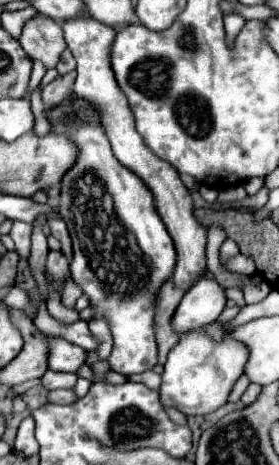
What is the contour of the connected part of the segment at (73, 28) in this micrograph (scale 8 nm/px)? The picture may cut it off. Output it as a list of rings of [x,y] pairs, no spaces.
[[[75,16],[73,20],[63,22],[63,32],[65,32],[67,48],[73,52],[75,60],[77,60],[77,80],[75,80],[73,92],[77,96],[85,98],[87,102],[91,102],[101,112],[105,134],[111,142],[115,158],[125,168],[135,172],[147,188],[151,188],[157,214],[161,216],[163,224],[167,226],[167,232],[171,234],[171,238],[175,242],[175,250],[177,250],[177,266],[173,270],[173,280],[177,280],[177,284],[189,284],[189,280],[195,282],[197,276],[201,276],[201,272],[205,270],[205,262],[207,262],[205,260],[207,228],[201,226],[199,220],[195,218],[191,192],[183,186],[179,172],[169,162],[165,162],[165,160],[157,158],[153,152],[149,152],[143,138],[135,130],[133,112],[125,100],[125,94],[117,86],[117,80],[111,70],[111,62],[109,62],[109,50],[111,50],[111,42],[115,38],[115,30],[109,26],[103,26],[101,22],[93,20],[91,16]]]

